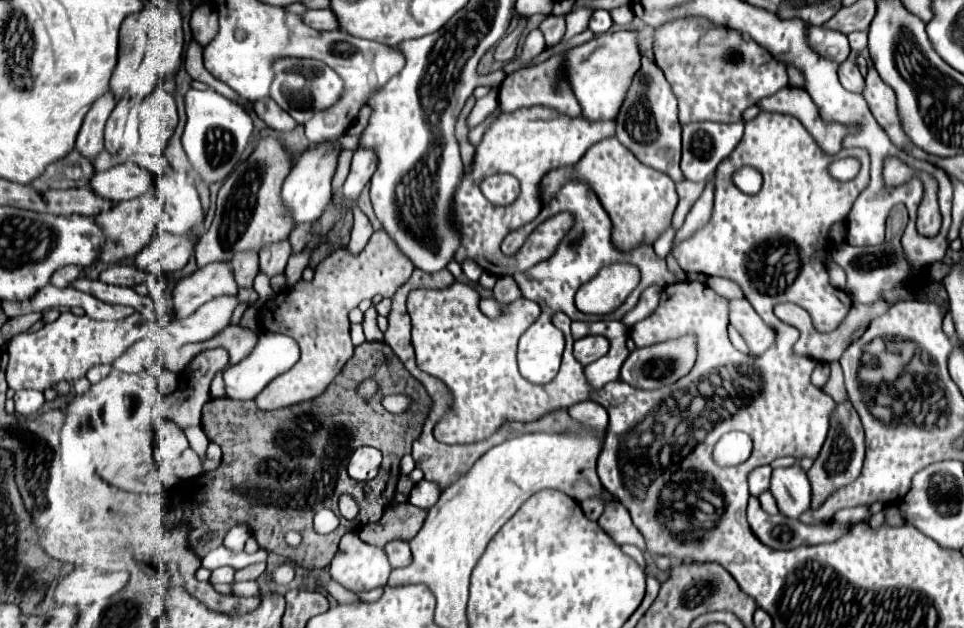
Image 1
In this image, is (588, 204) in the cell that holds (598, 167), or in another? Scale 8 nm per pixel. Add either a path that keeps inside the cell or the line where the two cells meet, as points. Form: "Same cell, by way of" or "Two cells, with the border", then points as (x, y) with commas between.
Two cells, with the border (549, 204), (568, 182), (575, 180), (586, 183), (596, 192), (597, 199), (599, 199), (603, 209), (611, 218), (611, 237)

